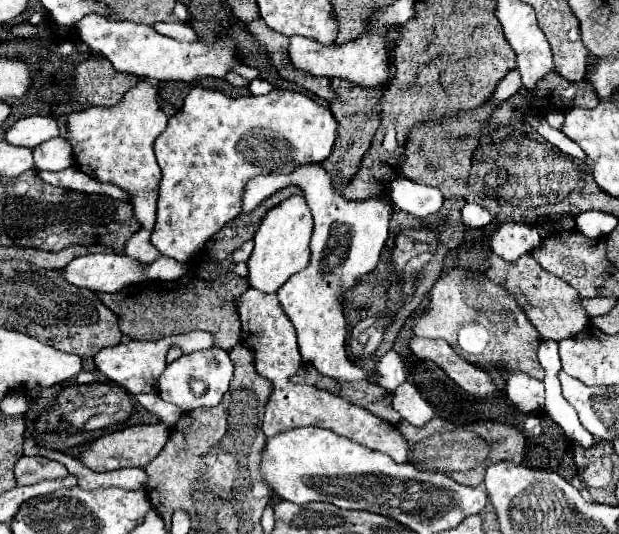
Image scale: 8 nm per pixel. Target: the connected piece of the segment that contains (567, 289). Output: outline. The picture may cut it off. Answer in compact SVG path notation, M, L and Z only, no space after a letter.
M490 254L490 268L486 270L486 276L492 282L500 284L502 288L508 288L516 296L516 300L524 308L528 320L534 324L534 328L540 332L540 336L544 340L564 340L564 338L576 336L578 332L582 332L588 326L588 320L590 320L588 312L584 312L584 308L580 308L580 304L576 304L576 300L582 300L578 296L578 292L562 278L542 270L542 266L530 254L526 254L524 258L520 258L514 264L504 262L496 254Z

